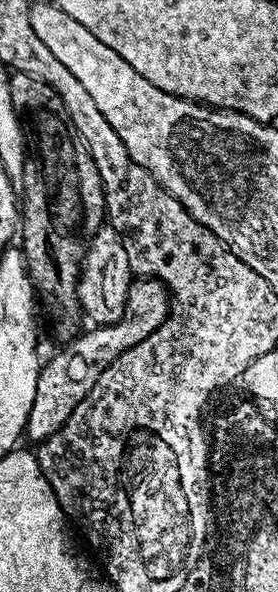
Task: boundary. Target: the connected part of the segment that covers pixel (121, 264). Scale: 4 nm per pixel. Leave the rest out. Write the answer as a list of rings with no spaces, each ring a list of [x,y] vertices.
[[[103,224],[98,233],[89,239],[86,247],[86,256],[82,260],[82,273],[78,276],[78,304],[83,315],[91,318],[93,325],[108,326],[120,320],[124,316],[125,301],[128,300],[128,292],[132,283],[130,265],[128,264],[128,252],[124,252],[124,244],[120,235],[114,231],[113,226]]]

